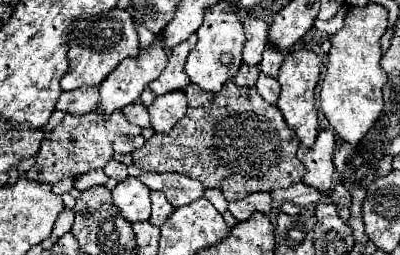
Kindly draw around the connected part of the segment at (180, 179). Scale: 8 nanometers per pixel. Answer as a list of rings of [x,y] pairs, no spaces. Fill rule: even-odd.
[[[134,164],[127,166],[130,176],[138,178],[151,190],[159,190],[167,196],[167,200],[177,208],[183,204],[191,204],[203,196],[205,186],[199,180],[193,180],[185,174],[155,174],[141,172]]]

